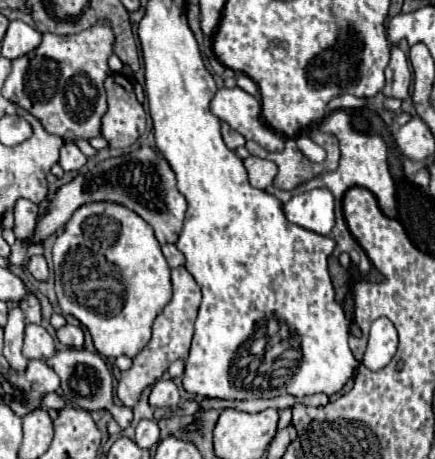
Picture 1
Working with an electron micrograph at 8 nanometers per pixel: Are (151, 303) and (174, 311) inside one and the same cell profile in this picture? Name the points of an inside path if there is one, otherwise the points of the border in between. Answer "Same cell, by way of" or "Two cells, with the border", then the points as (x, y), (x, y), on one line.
Two cells, with the border (132, 359), (149, 343), (155, 318), (161, 314), (163, 308), (171, 301), (172, 269)

